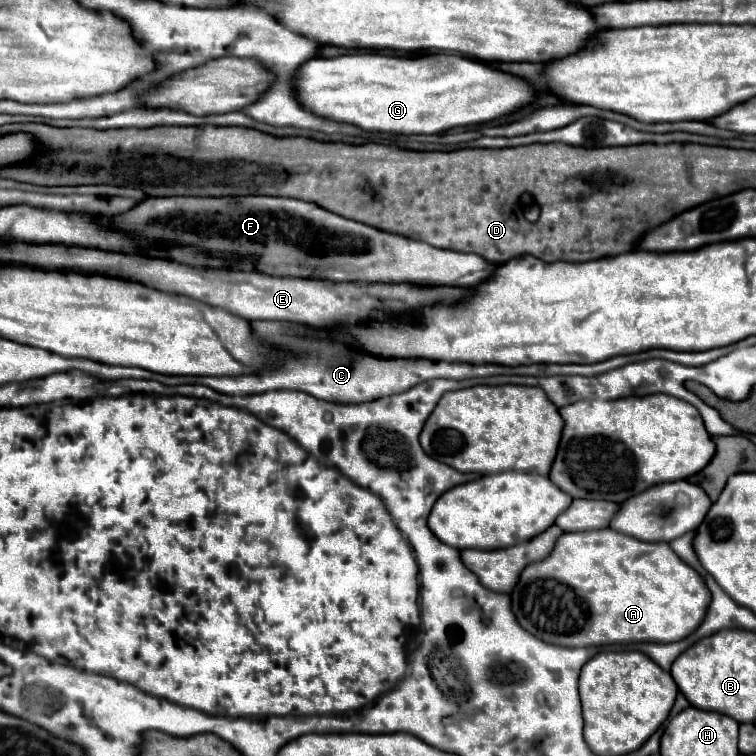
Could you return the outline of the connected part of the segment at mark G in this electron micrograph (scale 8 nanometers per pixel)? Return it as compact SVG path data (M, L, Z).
M422 52L416 56L346 54L338 58L312 58L296 70L292 88L296 102L318 118L354 124L366 132L390 134L438 134L456 126L484 124L534 100L534 90L524 80L498 72L484 62L448 52Z

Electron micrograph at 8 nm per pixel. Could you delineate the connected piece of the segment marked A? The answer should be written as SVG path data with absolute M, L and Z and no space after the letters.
M604 528L604 530L592 530L592 532L562 534L558 538L552 554L546 560L526 566L520 576L520 582L516 584L516 590L512 592L512 610L518 618L518 622L536 638L540 638L548 644L558 644L558 646L568 646L568 648L584 648L584 646L628 644L628 642L678 642L678 640L684 640L704 620L710 600L712 600L712 596L708 594L708 586L704 586L704 578L700 578L700 574L694 568L690 568L686 562L680 562L680 558L676 558L676 552L670 548L670 544L666 544L666 542L654 542L654 544L640 542L640 540L620 534L612 528Z

